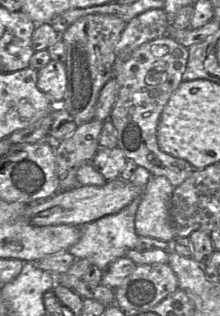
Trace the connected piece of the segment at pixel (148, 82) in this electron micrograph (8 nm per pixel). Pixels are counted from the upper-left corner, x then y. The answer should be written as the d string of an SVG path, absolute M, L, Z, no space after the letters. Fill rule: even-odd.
M169 36L147 42L137 48L124 63L114 63L113 78L118 83L117 100L108 120L117 133L117 146L127 161L143 167L152 176L163 176L173 187L181 185L195 169L186 160L163 152L157 142L157 126L170 96L183 81L188 48Z

